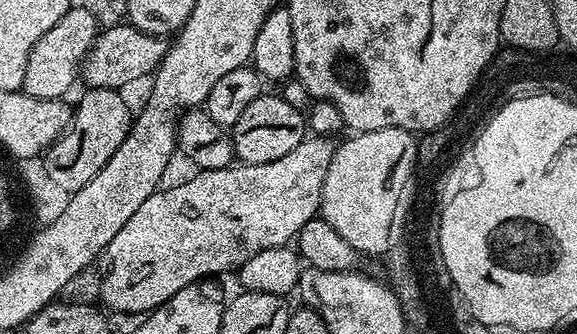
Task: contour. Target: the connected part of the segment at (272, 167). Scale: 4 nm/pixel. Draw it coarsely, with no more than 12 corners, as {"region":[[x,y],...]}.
{"region":[[332,137],[141,202],[99,296],[146,314],[290,245],[320,215]]}

